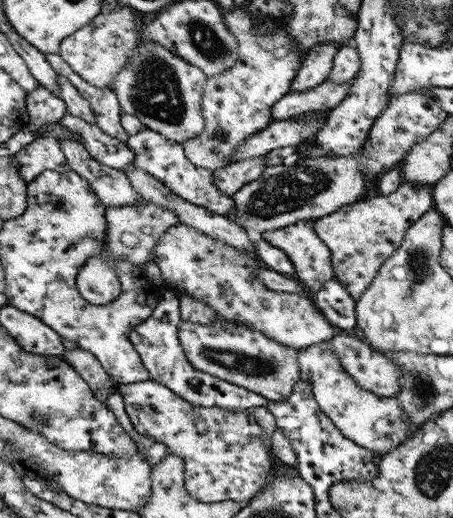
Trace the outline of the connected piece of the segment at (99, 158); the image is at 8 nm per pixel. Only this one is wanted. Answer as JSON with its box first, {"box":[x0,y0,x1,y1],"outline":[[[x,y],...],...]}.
{"box":[58,112,135,170],"outline":[[[69,112],[63,115],[58,123],[58,129],[64,128],[81,137],[81,144],[87,149],[93,160],[118,170],[125,170],[135,160],[135,152],[125,141],[119,141],[105,135],[97,126],[71,116]]]}

